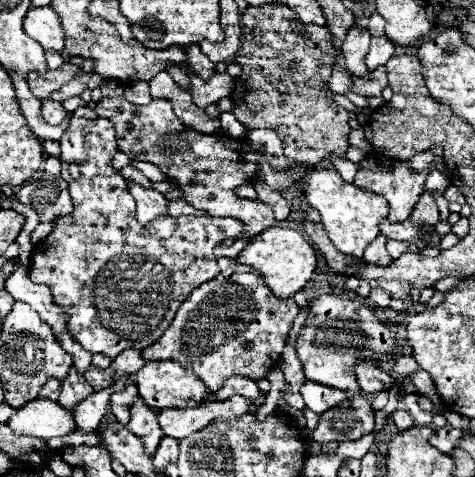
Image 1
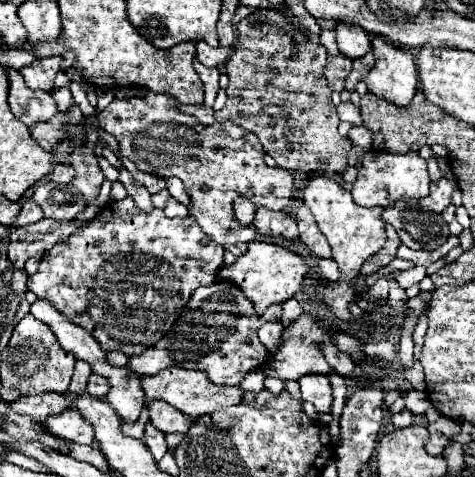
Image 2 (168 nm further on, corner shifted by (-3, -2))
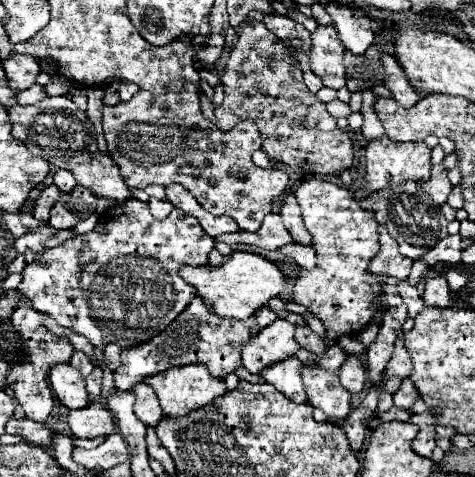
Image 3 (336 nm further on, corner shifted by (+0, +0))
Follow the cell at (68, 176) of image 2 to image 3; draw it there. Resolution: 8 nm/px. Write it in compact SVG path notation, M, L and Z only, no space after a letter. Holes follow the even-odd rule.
M58 170L58 172L54 174L54 184L56 184L62 192L72 192L72 190L76 188L76 180L74 180L72 172L68 172L68 170Z

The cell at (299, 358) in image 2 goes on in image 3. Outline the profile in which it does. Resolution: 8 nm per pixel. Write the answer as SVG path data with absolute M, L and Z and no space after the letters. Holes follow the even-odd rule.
M276 318L270 326L262 328L242 348L242 366L248 372L258 374L268 364L276 364L288 356L294 356L300 344L294 340L294 326L284 318Z

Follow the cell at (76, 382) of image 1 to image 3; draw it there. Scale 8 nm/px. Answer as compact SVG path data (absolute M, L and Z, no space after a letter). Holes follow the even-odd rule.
M74 352L72 358L70 358L70 364L72 364L74 368L78 368L78 370L82 372L82 376L88 376L88 374L94 370L92 362L88 360L88 356L86 356L84 352Z

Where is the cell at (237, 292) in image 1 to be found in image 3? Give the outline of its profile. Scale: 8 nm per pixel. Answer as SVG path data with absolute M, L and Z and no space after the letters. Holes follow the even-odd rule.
M196 296L188 308L158 336L152 340L122 350L122 364L114 372L114 386L118 390L130 390L136 382L142 382L148 376L156 376L168 368L184 364L206 364L210 374L224 378L240 368L240 350L244 342L250 340L250 328L254 320L224 320L214 316L212 310Z

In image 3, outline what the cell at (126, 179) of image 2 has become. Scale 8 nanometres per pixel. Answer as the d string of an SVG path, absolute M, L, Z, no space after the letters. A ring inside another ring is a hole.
M66 96L44 98L38 104L30 106L14 104L12 108L6 110L12 122L12 136L20 142L26 142L26 148L32 154L42 156L54 168L70 170L78 186L90 188L98 198L112 198L112 202L116 204L122 204L124 200L130 198L130 190L120 178L116 162L108 154L102 154L96 146L96 130L92 122L88 120L86 112L78 110L78 106L70 98Z

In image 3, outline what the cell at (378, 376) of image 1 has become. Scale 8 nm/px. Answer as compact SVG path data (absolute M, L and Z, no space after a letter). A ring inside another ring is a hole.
M300 324L300 326L296 326L296 342L298 342L302 348L306 348L306 350L316 352L318 356L326 350L324 340L322 340L318 334L314 334L314 332L310 330L308 324Z

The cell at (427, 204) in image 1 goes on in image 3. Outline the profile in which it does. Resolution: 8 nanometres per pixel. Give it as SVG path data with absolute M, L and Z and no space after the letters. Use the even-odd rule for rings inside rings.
M444 164L432 166L432 176L430 176L430 180L420 182L420 188L426 190L426 192L432 196L432 200L434 200L436 206L444 204L446 198L448 198L448 194L450 194L450 190L452 190L452 184L450 184L450 180L448 180L448 170L444 168Z

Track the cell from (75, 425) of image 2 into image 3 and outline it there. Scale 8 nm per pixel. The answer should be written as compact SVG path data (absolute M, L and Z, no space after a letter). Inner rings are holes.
M100 402L88 404L88 408L72 410L68 414L68 426L78 438L98 438L116 432L116 420L112 412L108 412L108 408Z

